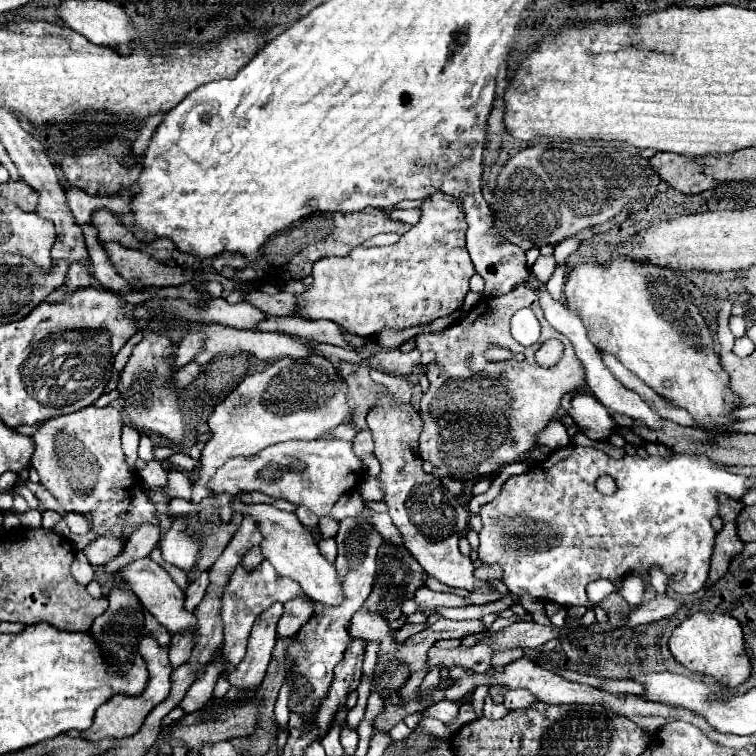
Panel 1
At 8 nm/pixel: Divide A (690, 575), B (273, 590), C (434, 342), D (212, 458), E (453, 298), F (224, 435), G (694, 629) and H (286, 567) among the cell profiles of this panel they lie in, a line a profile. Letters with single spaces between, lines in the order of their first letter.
A
B
C
D F
E
G
H

